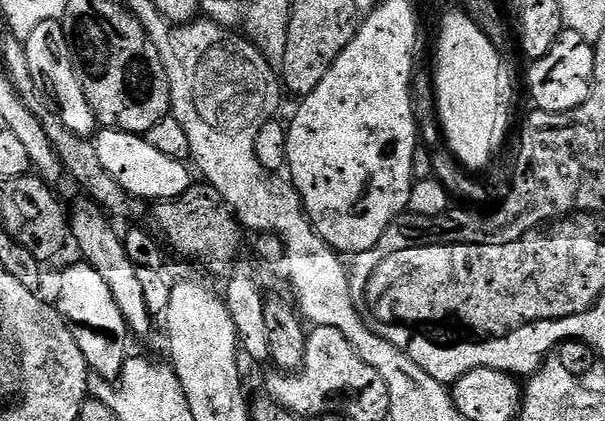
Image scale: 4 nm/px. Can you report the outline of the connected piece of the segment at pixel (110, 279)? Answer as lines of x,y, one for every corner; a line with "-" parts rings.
81,199
81,202
71,209
68,223
72,244
77,244
83,261
94,268
111,289
115,303
118,304
126,323
129,324
130,334
137,335
137,333
147,332
155,321
147,309
142,284
138,280
138,267
131,261
131,256
127,255
122,234
120,232
117,234
113,230
112,223
114,224
114,222
106,216
100,205
95,205
88,199

